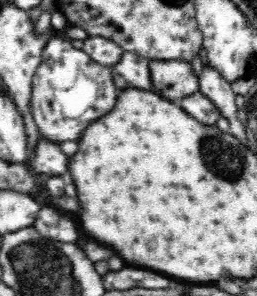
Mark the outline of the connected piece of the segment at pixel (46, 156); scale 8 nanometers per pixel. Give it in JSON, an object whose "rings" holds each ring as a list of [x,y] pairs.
{"rings":[[[39,136],[38,144],[27,158],[27,166],[35,170],[40,176],[62,176],[68,170],[69,157],[61,151],[61,144],[55,144]]]}

